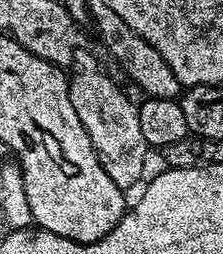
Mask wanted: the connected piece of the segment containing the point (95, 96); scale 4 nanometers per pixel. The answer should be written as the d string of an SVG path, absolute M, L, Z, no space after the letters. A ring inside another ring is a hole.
M86 49L75 52L67 92L85 133L89 133L89 141L105 173L109 173L109 181L124 189L130 189L134 183L138 184L141 180L141 165L149 150L145 136L141 133L138 106L127 100L126 93L119 91L118 85L99 68L98 61Z

